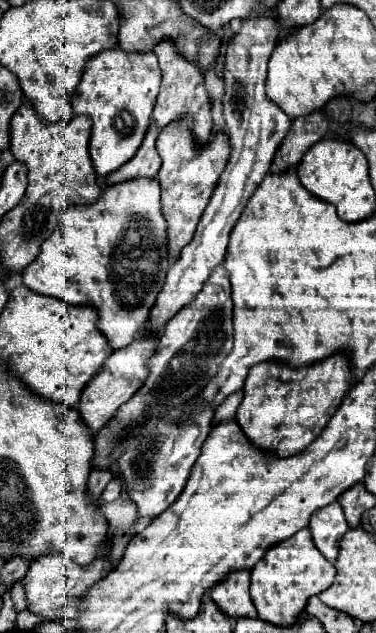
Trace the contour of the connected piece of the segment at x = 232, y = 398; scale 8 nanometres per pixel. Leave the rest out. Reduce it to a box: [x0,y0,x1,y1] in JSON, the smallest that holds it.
[216,390,242,420]

